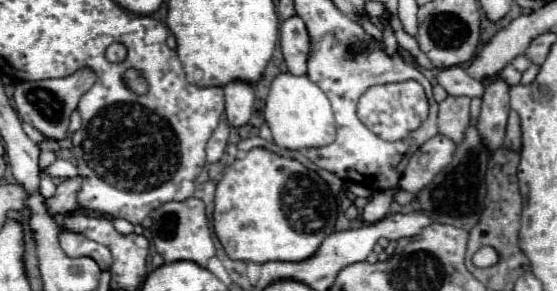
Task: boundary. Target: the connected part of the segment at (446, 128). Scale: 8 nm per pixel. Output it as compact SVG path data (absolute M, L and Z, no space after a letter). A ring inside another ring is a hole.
M447 97L439 103L439 133L455 143L461 143L469 125L469 97Z

